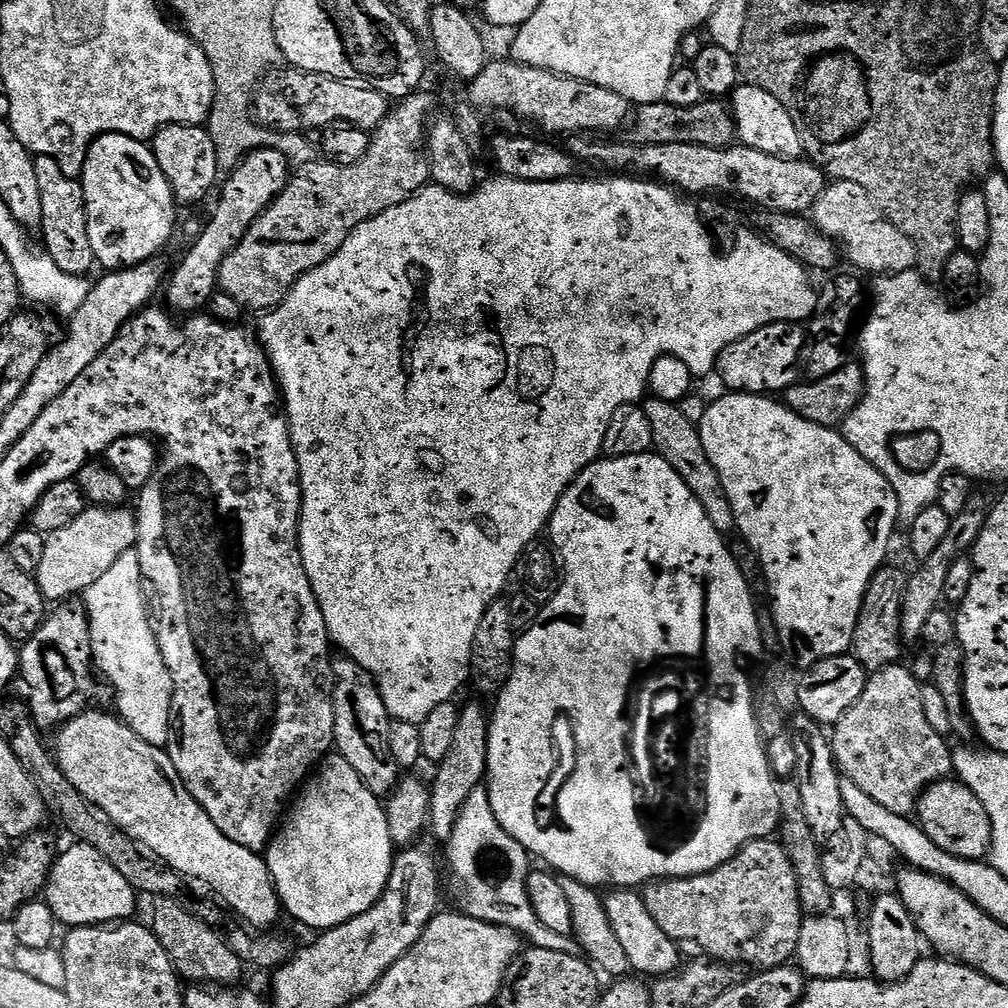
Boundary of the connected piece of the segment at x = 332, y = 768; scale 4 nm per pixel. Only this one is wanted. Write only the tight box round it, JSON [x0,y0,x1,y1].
[266,754,394,930]

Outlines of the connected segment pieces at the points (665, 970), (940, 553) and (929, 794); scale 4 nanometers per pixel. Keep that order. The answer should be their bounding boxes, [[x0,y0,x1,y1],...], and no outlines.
[[603,888,682,978],[900,498,989,641],[915,778,991,860]]

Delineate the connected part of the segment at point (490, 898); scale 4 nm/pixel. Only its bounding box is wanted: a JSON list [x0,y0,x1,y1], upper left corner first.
[446,786,585,958]

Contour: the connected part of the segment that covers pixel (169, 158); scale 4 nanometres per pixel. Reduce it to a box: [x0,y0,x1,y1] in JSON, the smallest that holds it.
[150,124,221,205]

